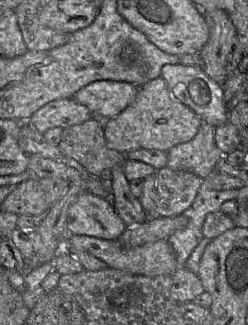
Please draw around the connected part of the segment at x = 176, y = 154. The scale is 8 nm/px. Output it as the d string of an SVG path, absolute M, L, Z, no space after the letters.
M207 123L202 125L195 137L167 151L167 167L184 170L204 179L224 157L215 143L216 128Z

